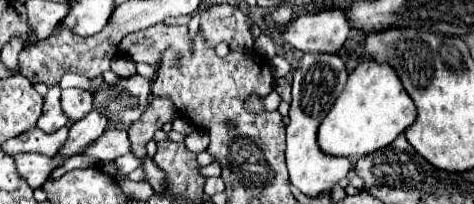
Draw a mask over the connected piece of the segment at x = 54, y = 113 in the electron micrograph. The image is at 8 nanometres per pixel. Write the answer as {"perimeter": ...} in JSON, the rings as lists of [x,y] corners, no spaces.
{"perimeter":[[[49,86],[49,92],[47,92],[45,104],[43,104],[43,114],[37,122],[37,126],[43,132],[57,132],[65,124],[67,124],[67,116],[61,110],[61,88]]]}

